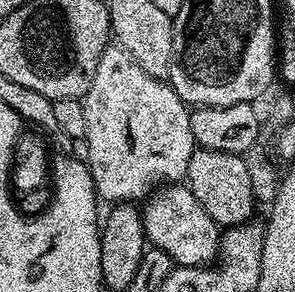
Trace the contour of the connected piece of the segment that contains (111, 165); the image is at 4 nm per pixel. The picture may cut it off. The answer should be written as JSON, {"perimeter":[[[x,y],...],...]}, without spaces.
{"perimeter":[[[110,45],[104,50],[94,73],[94,81],[82,102],[86,109],[86,133],[83,137],[83,142],[88,143],[86,162],[96,194],[103,202],[105,199],[106,204],[113,205],[144,201],[155,179],[180,181],[185,178],[191,155],[198,150],[194,133],[190,133],[189,108],[173,87],[164,79],[150,77],[150,73],[146,73],[146,69],[142,69],[142,65],[138,65],[124,47]]]}

